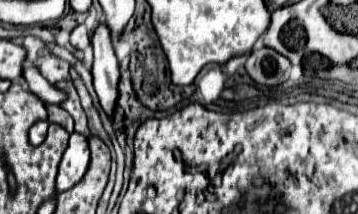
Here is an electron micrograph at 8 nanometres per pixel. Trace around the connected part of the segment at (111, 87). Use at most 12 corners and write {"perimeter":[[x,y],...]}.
{"perimeter":[[104,24],[92,36],[94,90],[112,120],[120,70]]}

